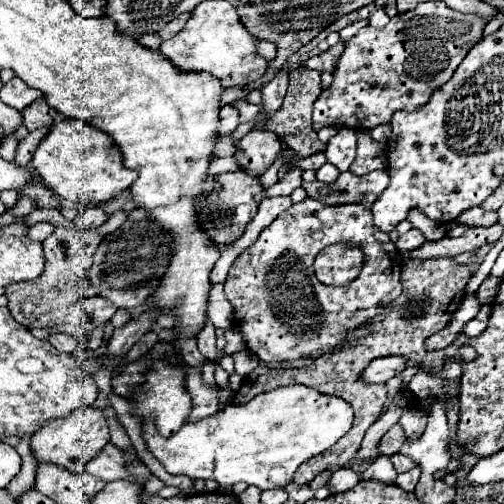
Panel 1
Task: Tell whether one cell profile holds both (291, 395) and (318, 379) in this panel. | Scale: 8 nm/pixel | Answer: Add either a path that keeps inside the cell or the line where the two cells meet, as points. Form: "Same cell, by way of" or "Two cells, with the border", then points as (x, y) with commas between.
Two cells, with the border (238, 405), (249, 403), (253, 397), (277, 389), (277, 387), (299, 384), (316, 389), (319, 393), (339, 396), (341, 399), (348, 401), (354, 411)

